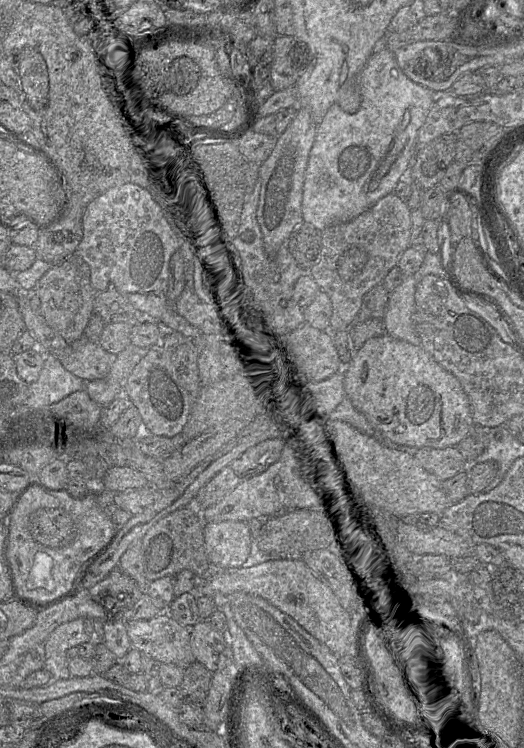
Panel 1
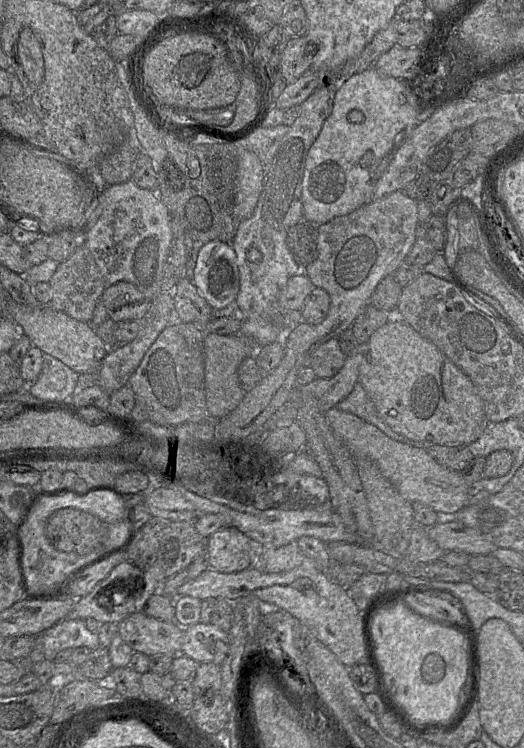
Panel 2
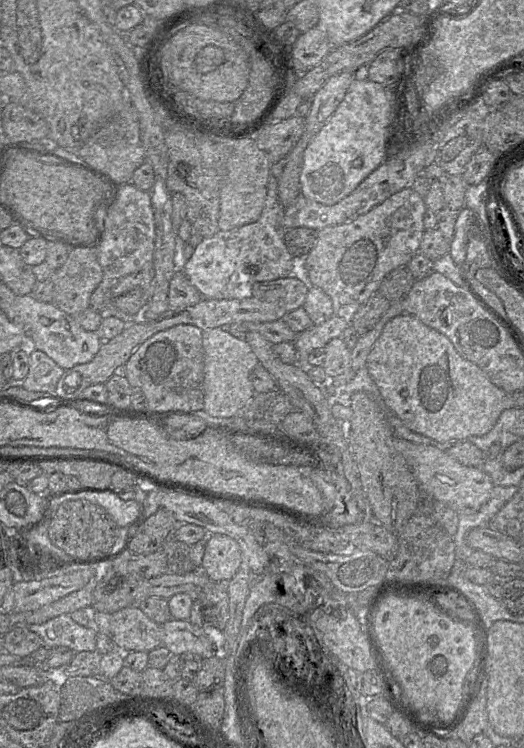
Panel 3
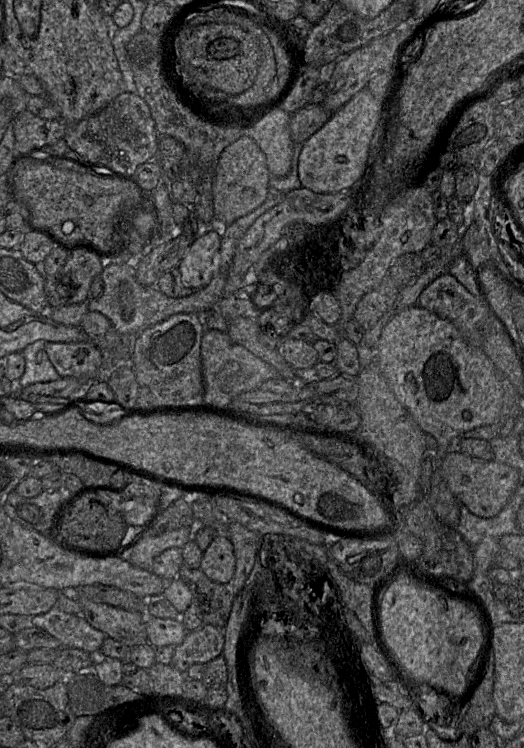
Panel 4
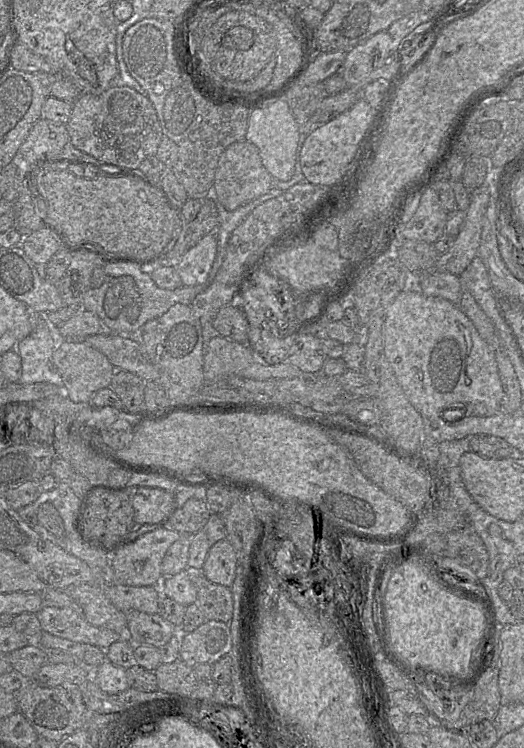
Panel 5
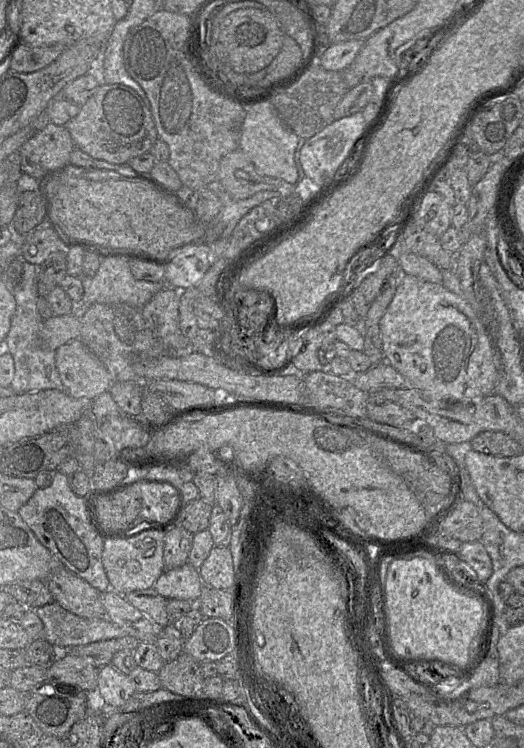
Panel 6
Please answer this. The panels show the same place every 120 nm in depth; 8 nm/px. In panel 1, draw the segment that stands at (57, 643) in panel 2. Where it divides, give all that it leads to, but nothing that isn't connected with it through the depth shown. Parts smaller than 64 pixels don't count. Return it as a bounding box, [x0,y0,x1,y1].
[44,618,95,680]

